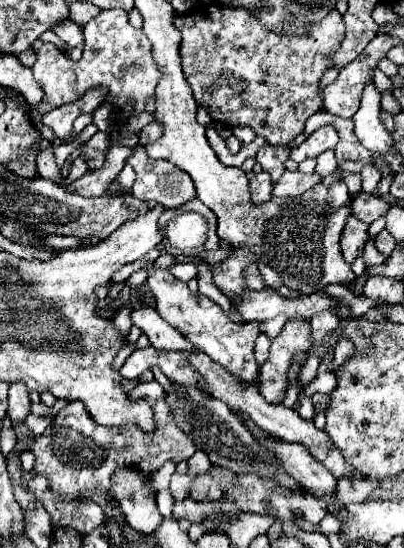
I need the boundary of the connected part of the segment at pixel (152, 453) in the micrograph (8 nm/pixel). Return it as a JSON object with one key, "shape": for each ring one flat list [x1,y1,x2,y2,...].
{"shape":[[155,379,147,383,137,383,129,391,129,395,133,397,133,401,149,401,153,415,157,419,157,429,153,433,141,433,137,425,129,425,129,429,105,429,89,417,89,411,85,409,85,405,81,405,81,401,71,401,65,409,57,413,53,425,35,439,35,445,31,449,37,457,33,471,49,479,49,491,55,493,57,499,81,503,89,499,91,493,99,493,113,507,113,519,119,525,123,523,123,517,115,493,109,489,111,475,117,469,133,467,143,475,151,475,157,469,161,469,165,461,187,461,195,453,193,441,177,427,173,413,165,403,165,391]]}

